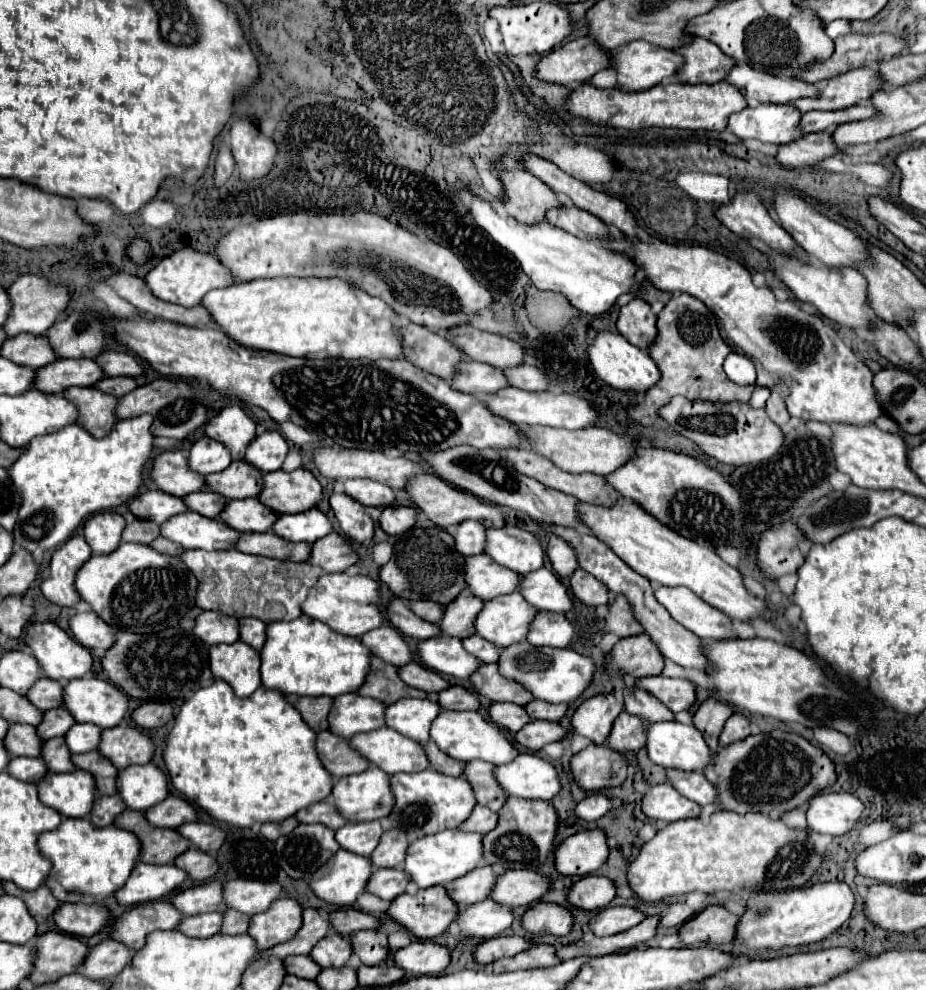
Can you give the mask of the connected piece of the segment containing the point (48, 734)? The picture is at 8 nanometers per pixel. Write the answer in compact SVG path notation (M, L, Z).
M54 708L54 710L44 712L44 720L38 726L38 734L44 740L56 738L56 736L64 736L74 726L74 722L76 720L72 718L72 714L66 708Z

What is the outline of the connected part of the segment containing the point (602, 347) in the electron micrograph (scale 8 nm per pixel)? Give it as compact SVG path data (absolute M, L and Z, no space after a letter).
M600 330L596 334L596 338L592 340L592 344L588 346L588 358L590 358L590 364L596 372L596 376L600 376L604 382L608 382L612 388L618 388L618 390L646 392L660 378L660 370L654 364L654 360L644 350L640 350L634 344L630 344L628 340L624 340L624 336L618 332Z

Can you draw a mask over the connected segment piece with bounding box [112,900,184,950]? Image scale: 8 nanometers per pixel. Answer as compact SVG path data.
M168 900L146 902L116 918L112 938L122 944L128 944L128 948L132 950L138 950L144 948L150 932L174 930L182 918L184 914L178 908L174 908L174 904L170 904Z

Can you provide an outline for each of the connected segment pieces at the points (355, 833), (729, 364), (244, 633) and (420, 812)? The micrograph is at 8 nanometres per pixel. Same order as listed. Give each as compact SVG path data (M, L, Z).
M378 820L372 822L348 822L336 832L336 840L344 850L350 850L360 856L370 856L380 842L382 826Z
M730 352L730 356L724 360L724 372L728 374L728 378L736 380L736 384L754 384L756 382L754 362L746 354Z
M242 618L240 620L240 640L260 650L266 642L266 624L258 618Z
M428 768L426 772L392 776L390 784L396 796L396 804L392 814L388 816L388 822L392 824L392 828L402 828L404 832L408 832L412 840L446 830L446 828L460 828L470 818L476 806L476 796L468 780L452 778L446 774L434 772L432 768Z

